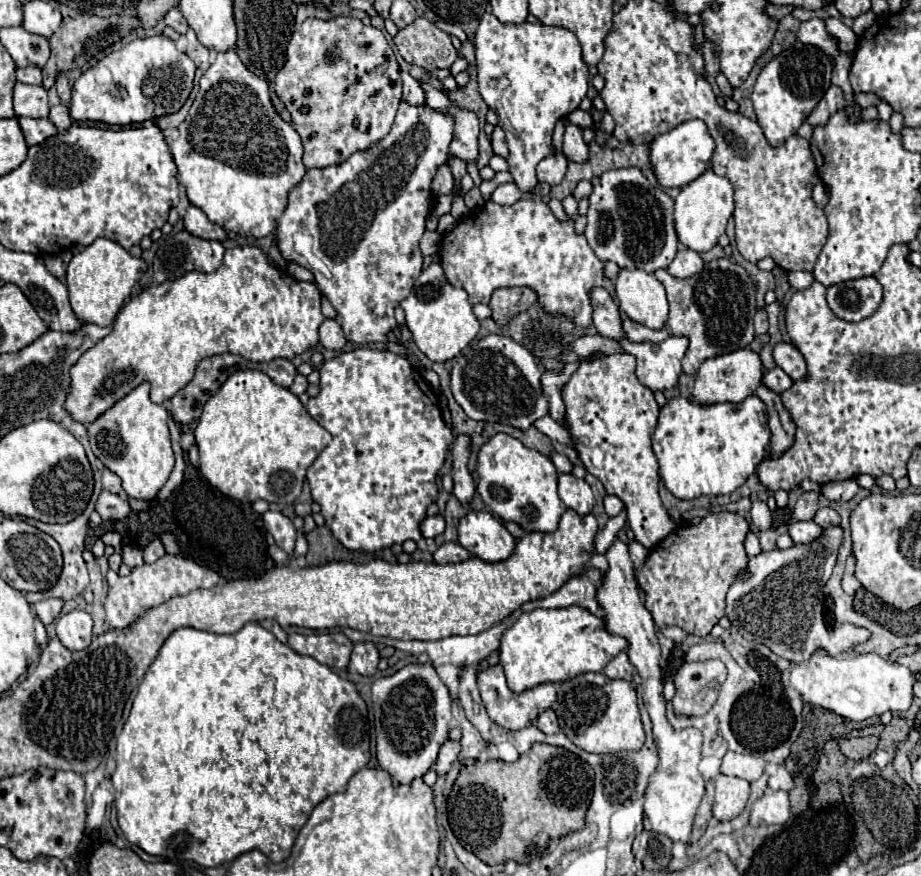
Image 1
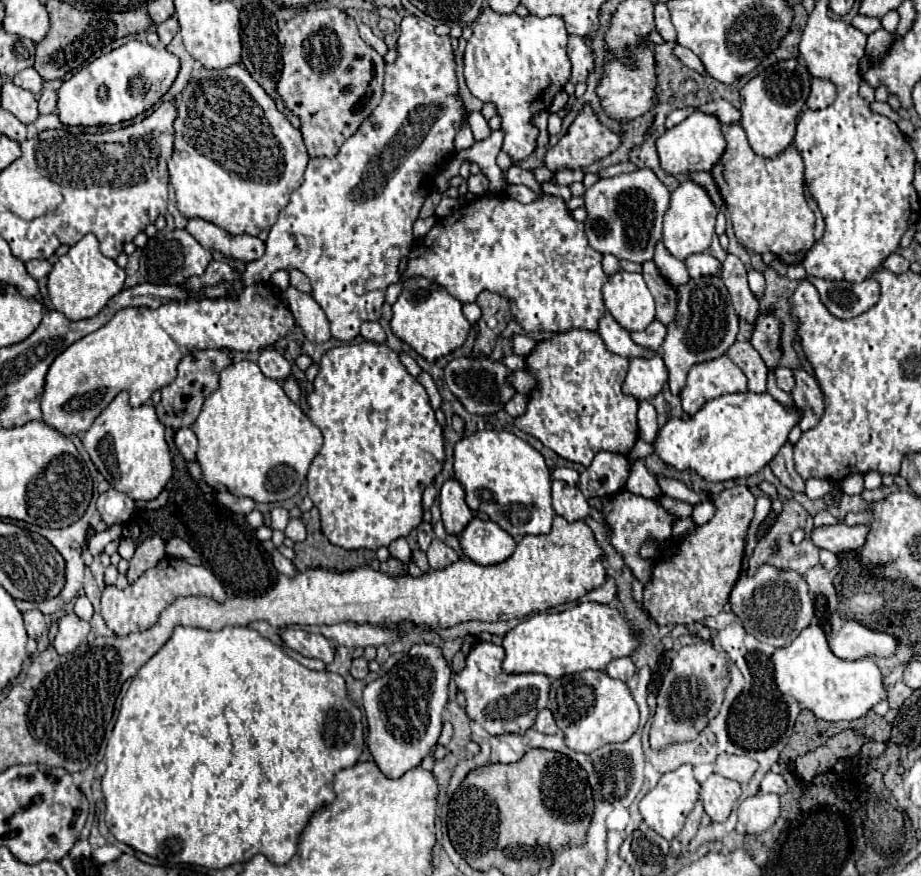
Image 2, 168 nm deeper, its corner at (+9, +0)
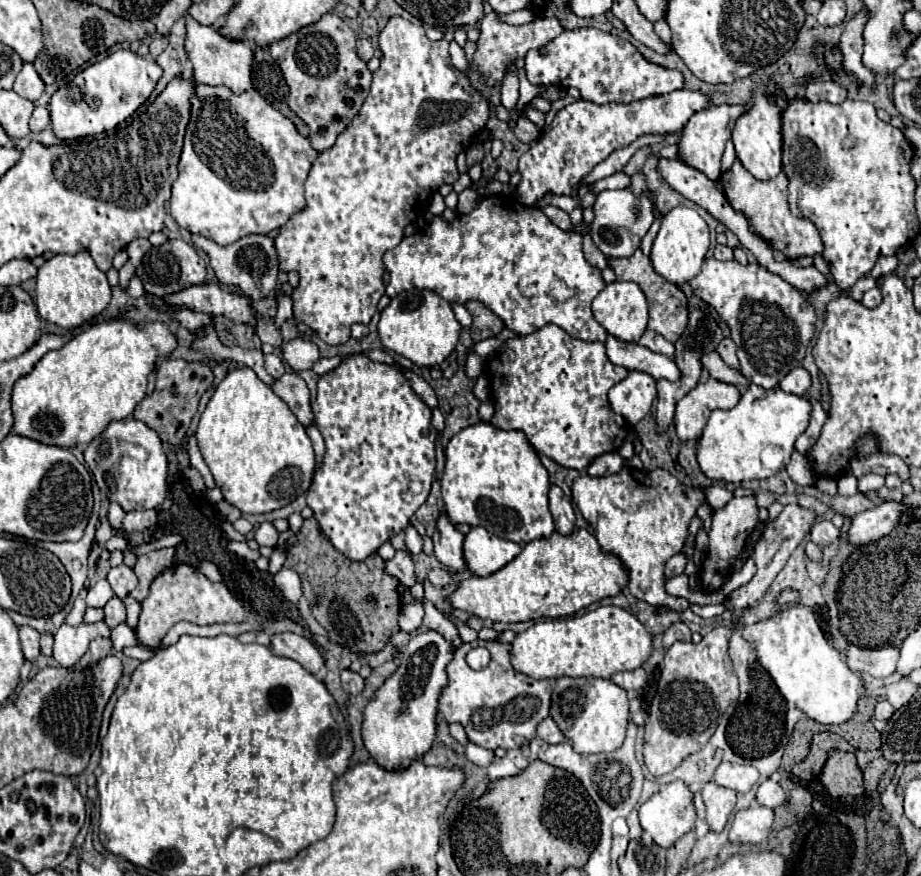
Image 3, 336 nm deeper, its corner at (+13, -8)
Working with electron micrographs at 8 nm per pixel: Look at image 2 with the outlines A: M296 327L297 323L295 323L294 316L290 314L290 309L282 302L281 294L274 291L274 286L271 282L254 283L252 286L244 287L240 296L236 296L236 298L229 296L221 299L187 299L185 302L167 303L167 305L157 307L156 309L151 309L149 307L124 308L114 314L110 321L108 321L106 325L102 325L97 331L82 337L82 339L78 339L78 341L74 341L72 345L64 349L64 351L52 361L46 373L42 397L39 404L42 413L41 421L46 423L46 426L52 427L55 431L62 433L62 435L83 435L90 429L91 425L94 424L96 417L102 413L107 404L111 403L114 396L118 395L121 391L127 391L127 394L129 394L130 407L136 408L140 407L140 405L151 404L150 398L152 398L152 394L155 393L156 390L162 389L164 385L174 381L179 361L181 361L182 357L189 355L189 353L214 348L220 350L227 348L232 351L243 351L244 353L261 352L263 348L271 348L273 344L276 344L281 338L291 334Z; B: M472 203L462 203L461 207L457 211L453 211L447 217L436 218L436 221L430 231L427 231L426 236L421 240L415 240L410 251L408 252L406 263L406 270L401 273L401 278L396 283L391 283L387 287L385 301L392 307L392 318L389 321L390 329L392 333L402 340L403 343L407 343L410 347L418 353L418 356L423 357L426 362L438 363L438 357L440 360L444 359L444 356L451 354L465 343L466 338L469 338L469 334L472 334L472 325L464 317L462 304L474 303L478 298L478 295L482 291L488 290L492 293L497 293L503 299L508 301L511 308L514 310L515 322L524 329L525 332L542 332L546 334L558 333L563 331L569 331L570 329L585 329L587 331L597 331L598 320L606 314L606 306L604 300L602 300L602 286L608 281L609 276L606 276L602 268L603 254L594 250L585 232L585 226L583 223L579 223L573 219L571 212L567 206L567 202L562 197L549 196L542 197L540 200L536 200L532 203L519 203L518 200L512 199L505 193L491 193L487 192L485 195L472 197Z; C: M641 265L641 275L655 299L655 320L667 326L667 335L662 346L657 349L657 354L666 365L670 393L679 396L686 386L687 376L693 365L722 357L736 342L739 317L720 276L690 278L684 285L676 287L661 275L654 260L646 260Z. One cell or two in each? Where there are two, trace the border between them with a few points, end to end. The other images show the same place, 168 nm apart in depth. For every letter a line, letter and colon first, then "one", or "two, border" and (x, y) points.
A: one
B: two, border (462, 303), (440, 284), (418, 275), (408, 278), (403, 283), (401, 292), (392, 305)
C: two, border (676, 287), (676, 315), (667, 326)

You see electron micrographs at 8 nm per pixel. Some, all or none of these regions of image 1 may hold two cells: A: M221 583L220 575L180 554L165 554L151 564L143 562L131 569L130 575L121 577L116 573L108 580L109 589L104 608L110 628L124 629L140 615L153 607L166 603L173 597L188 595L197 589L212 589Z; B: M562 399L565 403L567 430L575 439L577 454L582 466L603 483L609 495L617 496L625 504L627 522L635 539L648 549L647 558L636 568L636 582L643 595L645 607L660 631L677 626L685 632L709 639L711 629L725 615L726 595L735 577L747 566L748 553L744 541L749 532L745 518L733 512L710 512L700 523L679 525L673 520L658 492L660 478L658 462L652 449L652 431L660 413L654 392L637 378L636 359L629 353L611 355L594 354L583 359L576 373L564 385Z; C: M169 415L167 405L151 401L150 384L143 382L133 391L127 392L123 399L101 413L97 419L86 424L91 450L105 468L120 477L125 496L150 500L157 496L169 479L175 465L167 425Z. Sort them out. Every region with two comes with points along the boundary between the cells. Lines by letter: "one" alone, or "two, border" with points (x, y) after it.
A: one
B: two, border (677, 525), (669, 534), (648, 550)
C: one

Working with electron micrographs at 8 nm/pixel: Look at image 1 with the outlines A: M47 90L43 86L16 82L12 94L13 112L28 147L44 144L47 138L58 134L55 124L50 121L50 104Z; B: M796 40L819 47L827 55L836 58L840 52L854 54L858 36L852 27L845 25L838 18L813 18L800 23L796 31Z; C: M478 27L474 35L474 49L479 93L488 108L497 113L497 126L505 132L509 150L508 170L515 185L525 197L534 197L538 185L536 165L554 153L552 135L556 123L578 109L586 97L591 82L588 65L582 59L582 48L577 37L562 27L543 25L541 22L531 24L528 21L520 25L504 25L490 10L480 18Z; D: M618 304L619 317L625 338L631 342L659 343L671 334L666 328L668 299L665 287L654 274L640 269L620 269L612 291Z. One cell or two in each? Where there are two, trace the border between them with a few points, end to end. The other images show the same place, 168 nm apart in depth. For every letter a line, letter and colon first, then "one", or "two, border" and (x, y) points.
A: two, border (18, 118), (20, 116), (47, 118)
B: two, border (824, 20), (825, 30), (835, 42), (839, 52)
C: one
D: two, border (620, 310), (633, 320), (650, 328), (658, 329), (663, 326), (665, 327)

